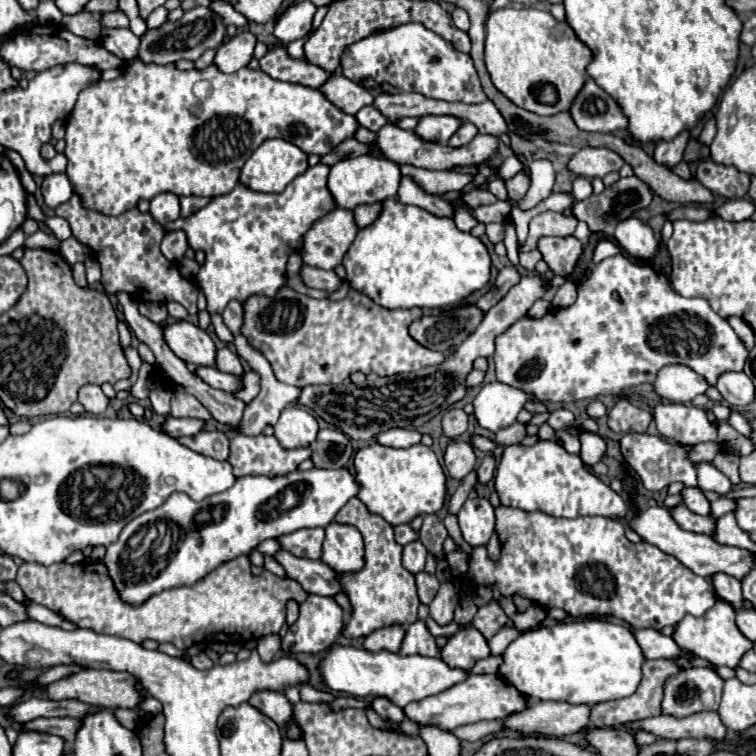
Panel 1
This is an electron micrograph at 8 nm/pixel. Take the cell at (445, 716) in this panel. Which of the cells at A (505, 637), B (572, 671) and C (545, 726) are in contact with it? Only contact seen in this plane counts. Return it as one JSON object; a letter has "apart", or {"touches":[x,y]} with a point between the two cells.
{"A":"apart","B":{"touches":[514,686]},"C":{"touches":[518,712]}}

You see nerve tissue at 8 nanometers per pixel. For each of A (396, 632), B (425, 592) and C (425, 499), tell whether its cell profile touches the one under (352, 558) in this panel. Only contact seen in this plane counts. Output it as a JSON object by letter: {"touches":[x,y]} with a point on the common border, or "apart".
{"A":"apart","B":"apart","C":"apart"}

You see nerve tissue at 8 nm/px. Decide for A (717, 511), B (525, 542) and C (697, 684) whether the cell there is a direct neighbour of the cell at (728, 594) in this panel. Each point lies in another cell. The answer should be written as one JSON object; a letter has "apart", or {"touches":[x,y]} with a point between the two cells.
{"A":"apart","B":{"touches":[712,586]},"C":"apart"}

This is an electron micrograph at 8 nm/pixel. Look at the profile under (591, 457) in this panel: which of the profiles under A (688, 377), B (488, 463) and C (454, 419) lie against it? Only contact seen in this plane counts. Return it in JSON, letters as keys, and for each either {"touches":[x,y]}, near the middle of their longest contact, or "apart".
{"A":"apart","B":"apart","C":"apart"}

